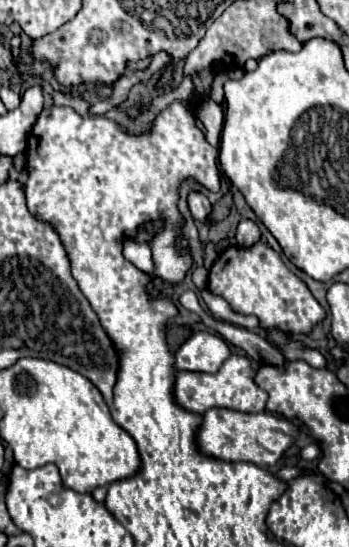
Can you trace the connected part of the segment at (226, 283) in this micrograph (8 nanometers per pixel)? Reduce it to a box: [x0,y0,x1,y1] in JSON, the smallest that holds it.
[208,244,326,334]

